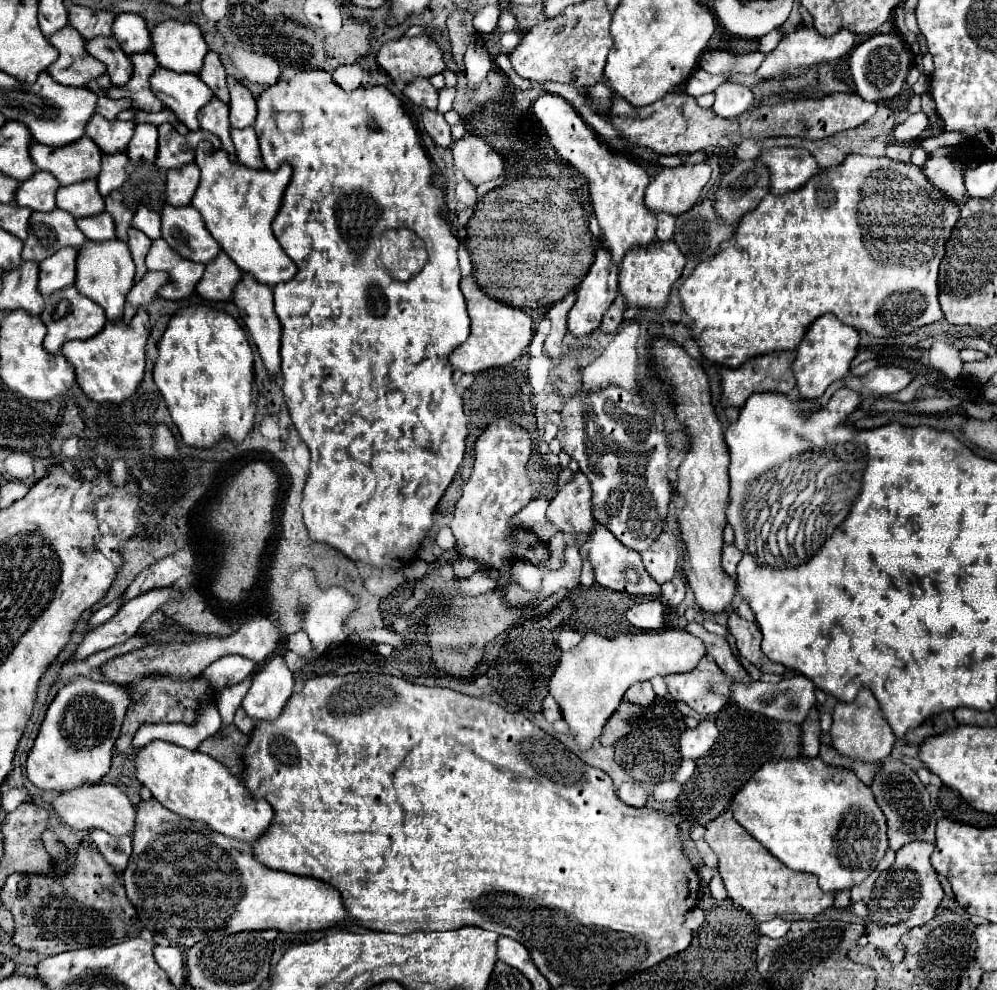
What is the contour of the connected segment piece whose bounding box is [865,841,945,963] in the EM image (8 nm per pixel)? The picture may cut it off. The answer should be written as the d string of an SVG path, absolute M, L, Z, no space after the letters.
M911 841L897 851L897 859L889 871L883 871L875 883L873 897L867 901L867 919L865 919L865 937L881 955L899 963L903 959L901 937L915 925L925 925L937 913L937 907L943 899L943 889L937 881L937 873L929 863L935 845L925 841Z

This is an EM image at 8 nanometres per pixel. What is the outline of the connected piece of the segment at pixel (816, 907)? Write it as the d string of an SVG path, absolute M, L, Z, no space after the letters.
M731 811L721 813L715 823L707 827L705 841L719 857L719 875L725 883L727 897L749 911L757 921L767 921L775 917L783 917L785 921L813 919L815 915L833 907L835 895L821 891L815 875L795 873L779 859L775 859L733 819Z

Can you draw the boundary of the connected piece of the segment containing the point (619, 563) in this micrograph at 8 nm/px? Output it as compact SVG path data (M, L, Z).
M597 525L593 527L589 541L585 541L581 545L581 557L587 559L593 569L595 569L595 579L599 585L613 589L613 591L621 591L627 593L631 597L657 597L661 593L659 583L651 581L651 575L647 573L647 569L643 569L643 561L641 555L633 549L623 547L617 537L611 537L611 533L607 531L605 525Z

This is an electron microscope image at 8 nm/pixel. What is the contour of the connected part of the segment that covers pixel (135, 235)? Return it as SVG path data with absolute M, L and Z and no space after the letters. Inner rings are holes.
M131 227L127 233L129 233L129 241L127 241L127 245L129 245L129 249L131 249L131 257L133 257L135 265L137 265L135 281L141 281L141 277L147 273L147 267L145 267L145 255L147 255L147 251L149 251L151 239L149 239L145 233L141 233L139 229L133 229L133 227Z

